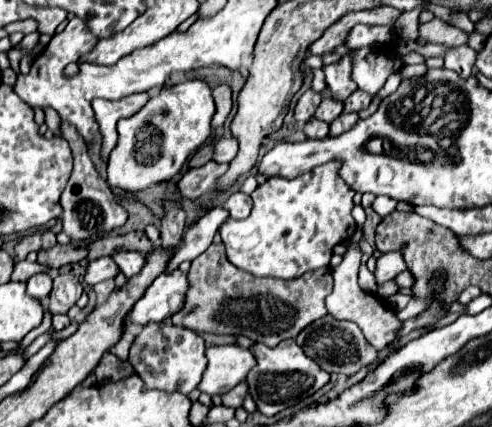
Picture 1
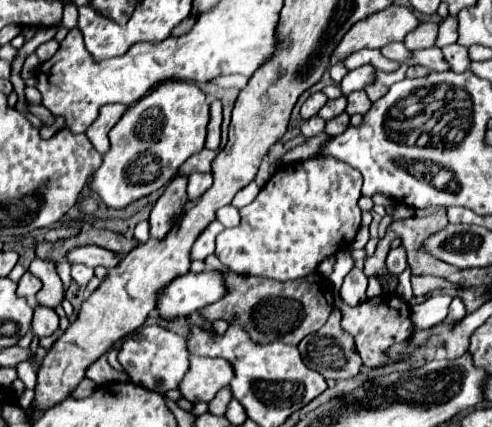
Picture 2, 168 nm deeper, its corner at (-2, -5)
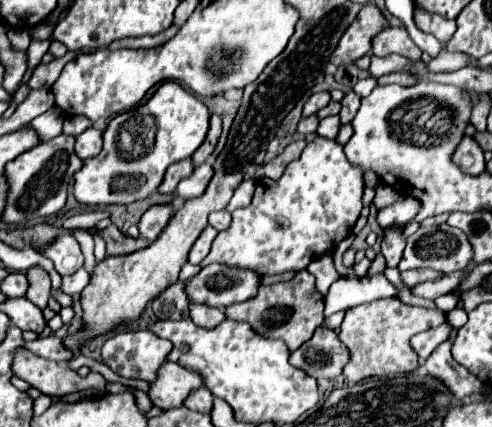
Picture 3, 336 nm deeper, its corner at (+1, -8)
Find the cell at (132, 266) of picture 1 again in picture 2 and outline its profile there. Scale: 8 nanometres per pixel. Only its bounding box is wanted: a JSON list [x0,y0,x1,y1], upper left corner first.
[67,245,123,269]

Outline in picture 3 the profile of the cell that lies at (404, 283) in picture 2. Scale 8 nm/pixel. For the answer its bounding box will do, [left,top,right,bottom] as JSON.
[398,224,472,274]

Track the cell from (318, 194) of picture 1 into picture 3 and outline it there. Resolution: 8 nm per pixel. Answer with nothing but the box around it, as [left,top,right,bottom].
[200,136,364,274]

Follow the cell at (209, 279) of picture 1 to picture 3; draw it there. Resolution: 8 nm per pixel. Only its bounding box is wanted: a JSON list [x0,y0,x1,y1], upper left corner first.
[226,270,324,352]

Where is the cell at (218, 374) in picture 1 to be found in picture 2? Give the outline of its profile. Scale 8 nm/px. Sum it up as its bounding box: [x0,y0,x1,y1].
[179,355,233,403]

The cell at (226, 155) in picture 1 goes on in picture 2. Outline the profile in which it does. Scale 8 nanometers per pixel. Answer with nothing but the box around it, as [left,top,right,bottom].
[179,149,219,173]

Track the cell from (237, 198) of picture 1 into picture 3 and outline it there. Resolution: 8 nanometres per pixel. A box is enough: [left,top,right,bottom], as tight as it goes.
[208,210,230,230]

